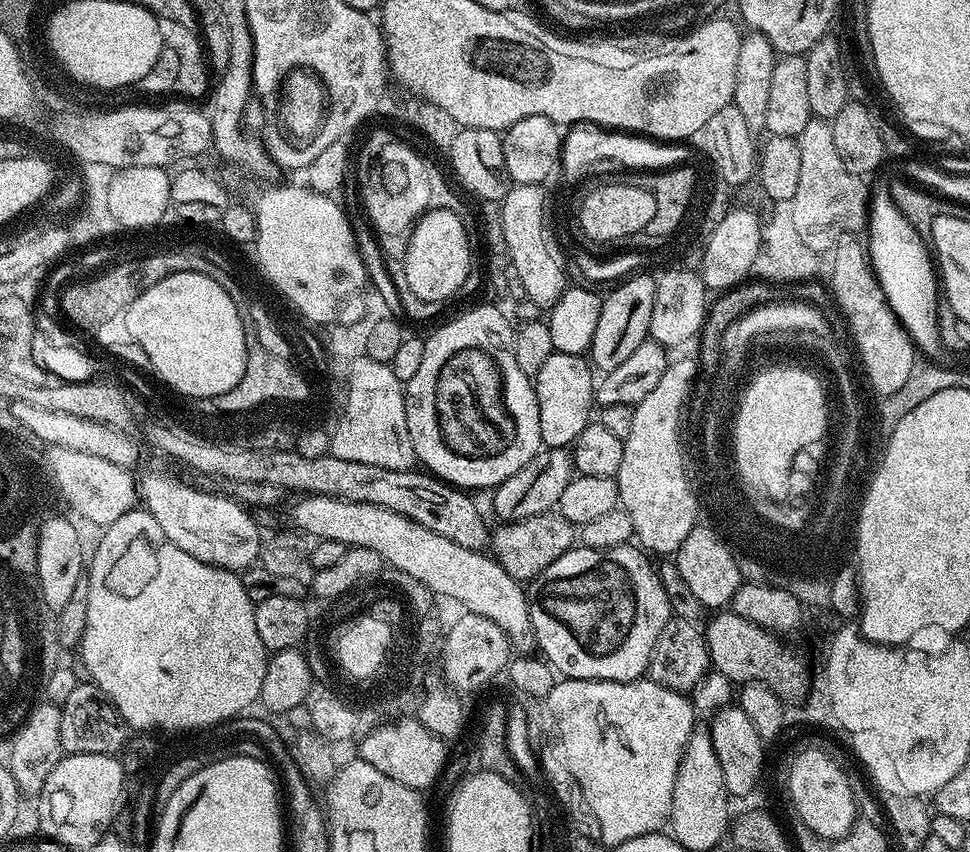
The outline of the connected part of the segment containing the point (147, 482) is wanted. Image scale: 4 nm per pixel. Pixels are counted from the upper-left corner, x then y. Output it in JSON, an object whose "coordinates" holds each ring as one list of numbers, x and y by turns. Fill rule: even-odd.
{"coordinates":[[148,472,139,477,138,496,158,526,162,526,166,538,170,538,174,546,186,550,186,554,194,554,194,558,202,562,237,574,261,559,262,537,252,517,255,515,238,501,220,495,219,491,203,492,164,472]]}

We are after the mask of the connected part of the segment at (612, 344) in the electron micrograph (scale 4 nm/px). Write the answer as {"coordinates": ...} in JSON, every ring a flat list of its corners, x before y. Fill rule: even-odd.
{"coordinates":[[633,274,621,279,609,296,602,299,602,314,598,314,598,327,594,330,594,342,590,349,590,360,601,373,622,366,642,342,649,339,650,314,654,314,654,294,657,277]]}

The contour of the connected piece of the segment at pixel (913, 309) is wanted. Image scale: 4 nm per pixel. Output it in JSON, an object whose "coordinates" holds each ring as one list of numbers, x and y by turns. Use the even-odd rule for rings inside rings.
{"coordinates":[[886,190,871,193,870,211,866,221,867,232,866,247,870,253,872,268,876,271,888,304,908,332,917,353,933,362,939,361,940,355,945,355,946,349,939,336,936,317,938,272,925,237,917,232,914,226,910,226,906,218,902,218,902,210,894,206,892,195]]}

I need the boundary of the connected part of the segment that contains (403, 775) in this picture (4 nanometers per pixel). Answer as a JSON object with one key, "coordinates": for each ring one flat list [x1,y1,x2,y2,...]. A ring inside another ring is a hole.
{"coordinates":[[397,718,379,724,359,737,359,759,365,760,374,770,382,770,386,778,394,778,394,782,402,782,402,786,410,786,417,790,425,790,432,783,441,779,445,769,445,741,439,740,426,726,422,726,419,718]]}

